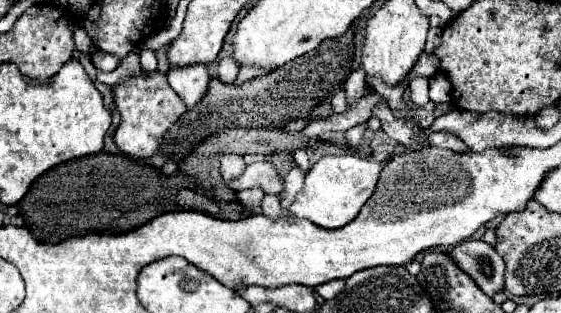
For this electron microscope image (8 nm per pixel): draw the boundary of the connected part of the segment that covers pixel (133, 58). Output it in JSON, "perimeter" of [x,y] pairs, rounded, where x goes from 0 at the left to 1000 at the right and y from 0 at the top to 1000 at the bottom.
{"perimeter":[[[235,163],[203,227],[198,227],[194,233],[175,230],[173,259],[194,275],[201,275],[209,265],[217,265],[228,246],[246,240],[248,227],[251,230],[248,195],[250,173]]]}

